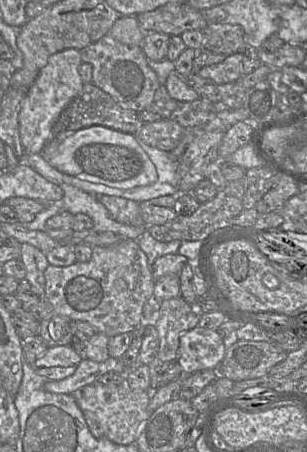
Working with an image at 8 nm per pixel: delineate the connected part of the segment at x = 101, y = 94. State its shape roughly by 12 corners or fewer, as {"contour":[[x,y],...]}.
{"contour":[[83,83],[53,126],[67,135],[95,125],[138,137],[139,113]]}

